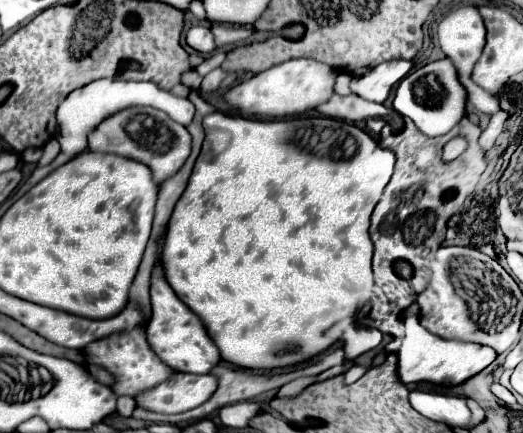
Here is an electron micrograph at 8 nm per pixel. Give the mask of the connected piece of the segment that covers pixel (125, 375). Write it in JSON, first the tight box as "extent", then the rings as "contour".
{"extent":[83,324,175,398],"contour":[[[145,324],[135,326],[131,330],[125,330],[125,332],[105,336],[101,340],[87,344],[83,348],[83,356],[85,356],[87,364],[101,366],[115,378],[115,382],[109,386],[115,396],[137,398],[139,394],[163,384],[165,380],[169,380],[175,374],[175,370],[169,368],[149,346],[149,340],[147,340],[147,334],[145,334]]]}

